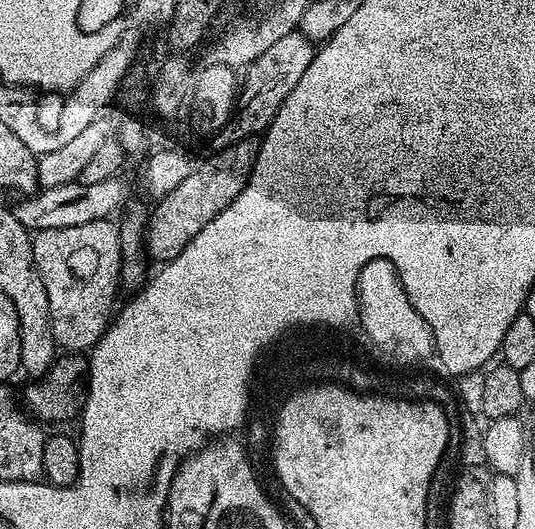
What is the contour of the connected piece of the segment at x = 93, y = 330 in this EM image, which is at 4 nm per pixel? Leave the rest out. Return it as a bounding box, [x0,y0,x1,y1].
[31,219,123,354]

